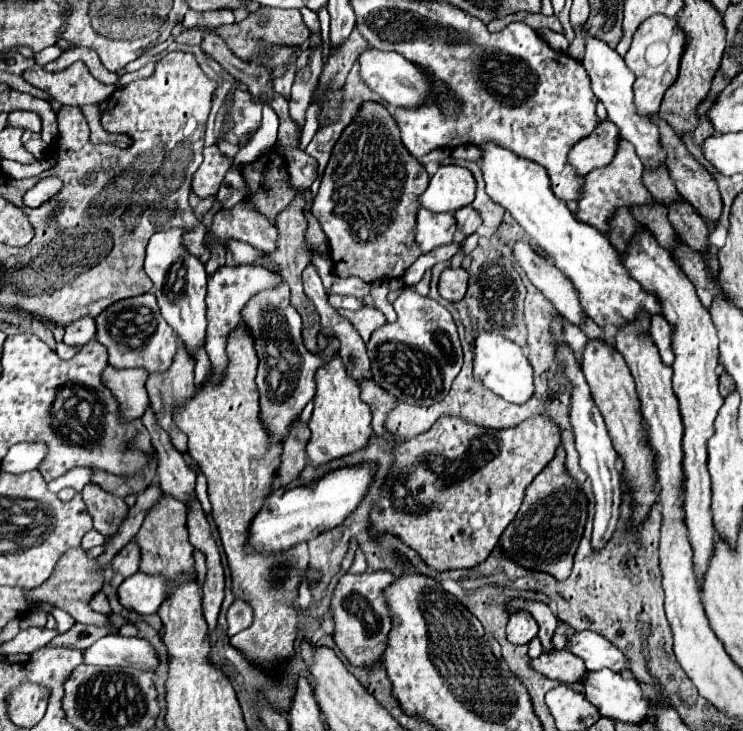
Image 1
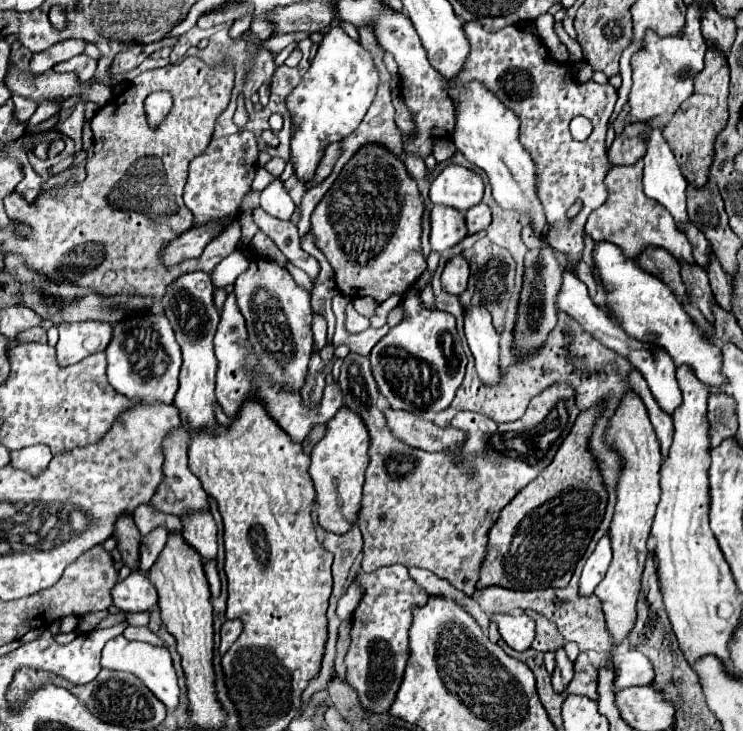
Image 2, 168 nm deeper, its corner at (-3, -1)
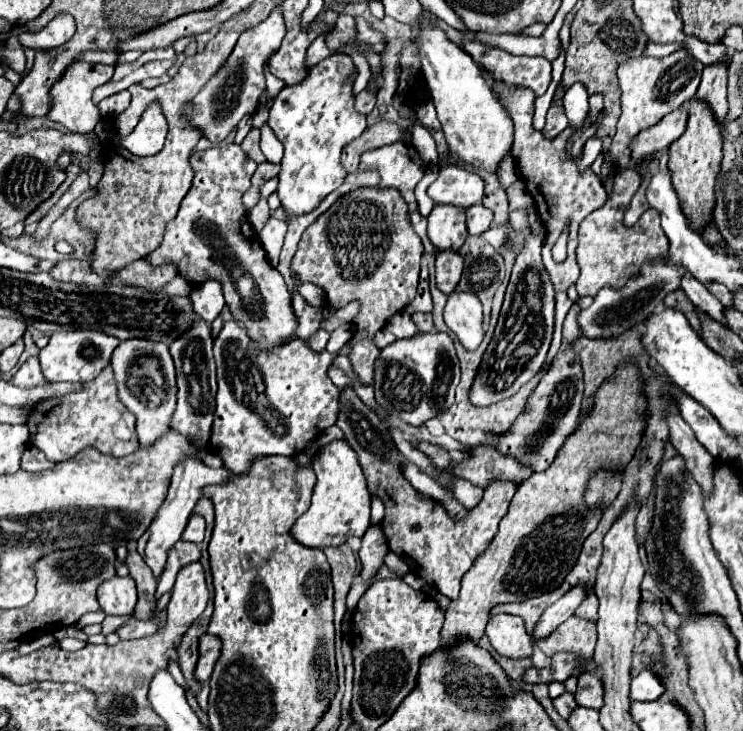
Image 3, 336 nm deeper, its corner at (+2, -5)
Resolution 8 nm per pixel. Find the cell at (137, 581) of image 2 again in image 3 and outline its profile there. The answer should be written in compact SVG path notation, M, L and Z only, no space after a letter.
M131 576L111 578L111 582L103 582L97 590L97 602L105 614L111 616L129 616L135 610L137 602L137 586Z

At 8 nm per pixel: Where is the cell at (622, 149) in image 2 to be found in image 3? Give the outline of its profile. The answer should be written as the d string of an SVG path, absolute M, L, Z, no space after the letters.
M679 106L679 110L673 110L663 118L663 122L657 122L655 126L649 126L647 130L641 130L631 140L631 162L641 162L653 152L659 152L667 148L675 138L679 138L685 132L687 124L687 106Z

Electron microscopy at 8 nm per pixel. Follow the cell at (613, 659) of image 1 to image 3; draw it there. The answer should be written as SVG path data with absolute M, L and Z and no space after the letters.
M649 668L631 678L631 700L657 700L663 692L661 680Z

